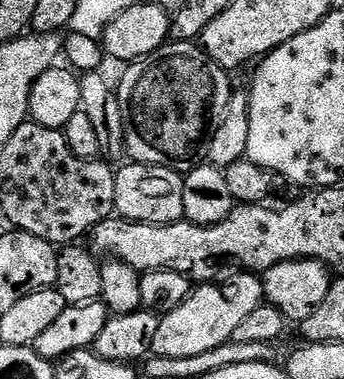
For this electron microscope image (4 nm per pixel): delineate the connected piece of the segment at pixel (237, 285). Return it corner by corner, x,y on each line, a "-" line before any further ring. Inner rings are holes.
235,273
222,281
196,286
177,309
160,318
151,350
161,357
197,357
197,353
217,349
217,345
233,339
233,329
237,329
237,325
263,302
263,281
255,273

